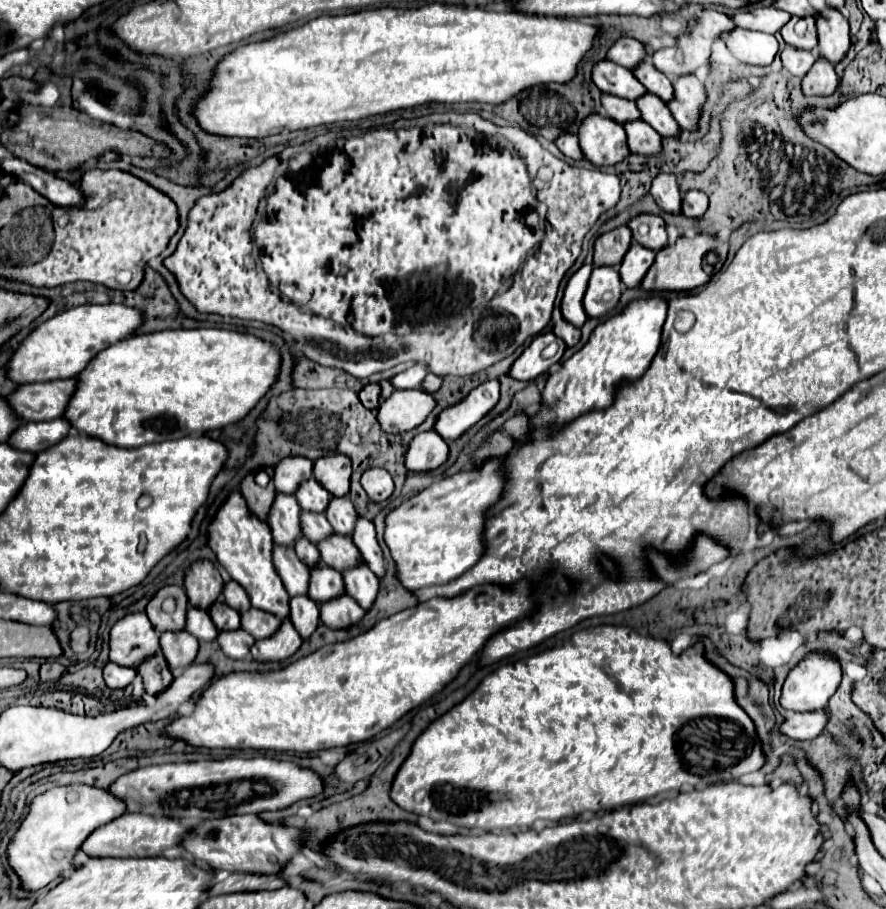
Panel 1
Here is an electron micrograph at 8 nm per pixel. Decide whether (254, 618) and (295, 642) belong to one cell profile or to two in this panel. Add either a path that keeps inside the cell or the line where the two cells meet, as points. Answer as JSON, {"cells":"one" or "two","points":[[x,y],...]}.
{"cells":"two","points":[[257,640],[264,640],[272,637],[272,635],[275,635],[278,632],[278,629],[280,629],[280,627],[282,626],[282,620]]}

